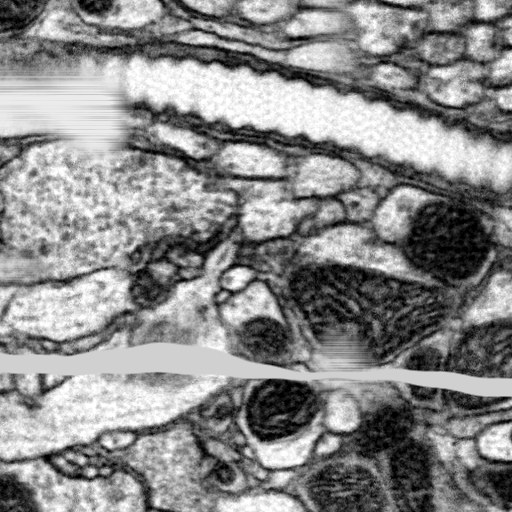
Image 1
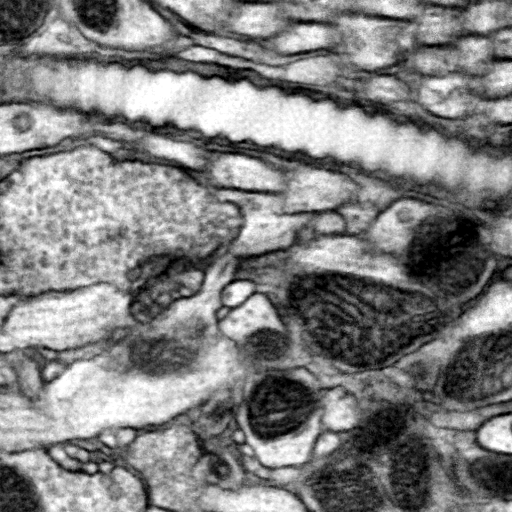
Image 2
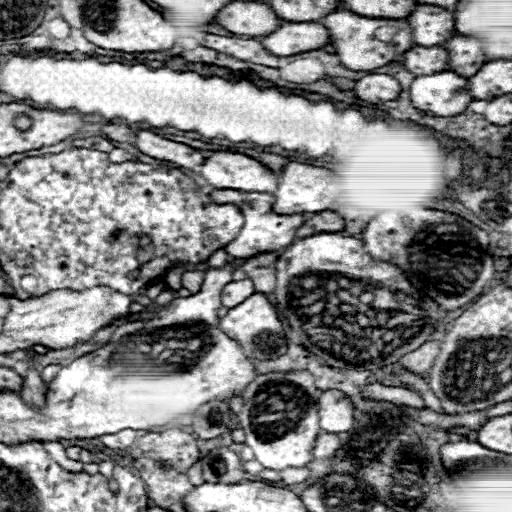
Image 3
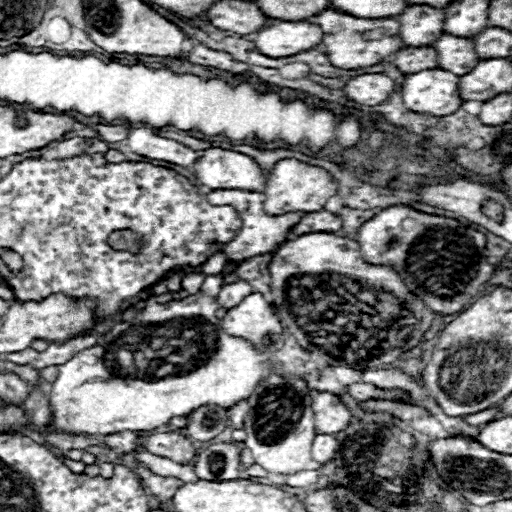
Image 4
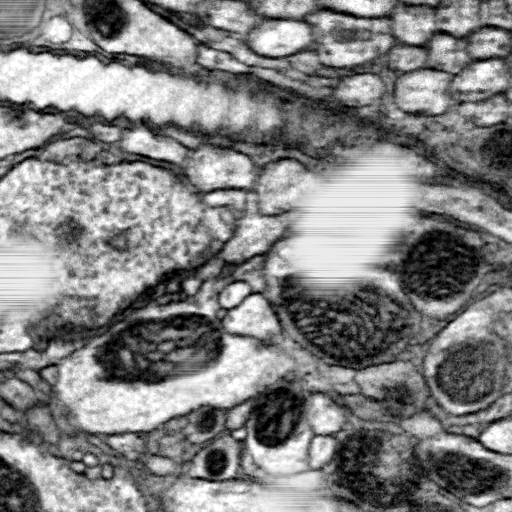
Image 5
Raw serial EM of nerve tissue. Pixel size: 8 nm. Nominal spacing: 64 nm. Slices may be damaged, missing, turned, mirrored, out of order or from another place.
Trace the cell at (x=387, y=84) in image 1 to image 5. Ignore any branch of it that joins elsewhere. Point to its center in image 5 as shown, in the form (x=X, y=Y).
(x=360, y=90)

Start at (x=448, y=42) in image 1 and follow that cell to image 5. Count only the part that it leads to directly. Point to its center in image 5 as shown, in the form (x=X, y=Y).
(x=403, y=58)

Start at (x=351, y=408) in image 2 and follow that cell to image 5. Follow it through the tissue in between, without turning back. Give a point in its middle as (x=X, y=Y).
(x=325, y=417)

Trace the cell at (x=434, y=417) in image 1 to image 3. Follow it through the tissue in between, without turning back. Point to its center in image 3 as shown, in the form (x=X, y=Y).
(x=389, y=394)

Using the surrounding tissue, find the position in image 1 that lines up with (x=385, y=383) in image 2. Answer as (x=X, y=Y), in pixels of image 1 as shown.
(x=385, y=388)

